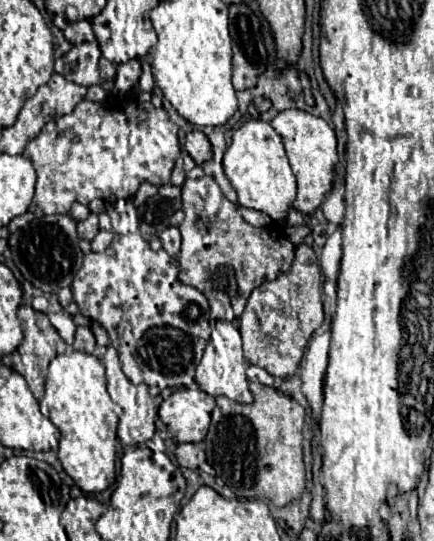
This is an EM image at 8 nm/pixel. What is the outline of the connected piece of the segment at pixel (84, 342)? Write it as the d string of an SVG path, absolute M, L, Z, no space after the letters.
M80 326L76 330L76 340L74 340L72 348L74 350L80 350L80 352L86 352L86 354L92 354L94 352L94 346L96 346L96 340L94 340L94 334L90 332L90 328Z

